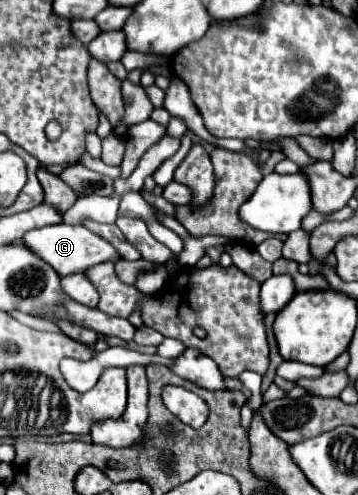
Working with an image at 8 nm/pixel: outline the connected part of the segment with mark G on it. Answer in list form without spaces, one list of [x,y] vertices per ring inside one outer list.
[[[48,225],[48,227],[40,227],[34,231],[28,231],[24,235],[24,243],[46,263],[50,263],[58,275],[66,277],[70,273],[84,273],[88,271],[92,265],[104,263],[104,261],[118,261],[120,255],[118,251],[100,235],[92,233],[90,229],[86,229],[84,225]]]

